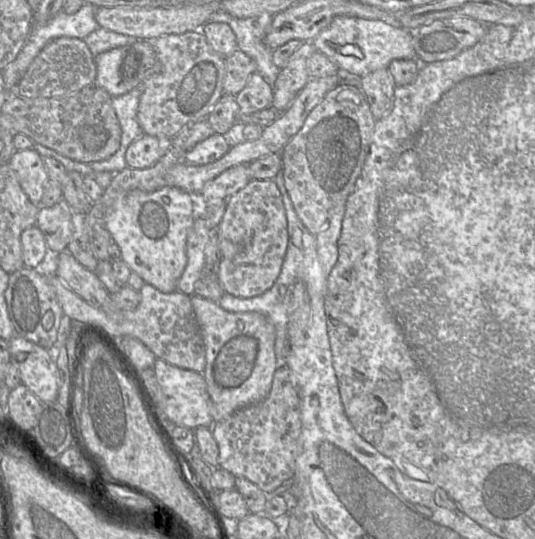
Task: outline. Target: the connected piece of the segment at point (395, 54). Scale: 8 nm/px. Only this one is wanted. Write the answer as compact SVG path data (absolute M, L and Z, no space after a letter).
M336 16L329 26L313 40L315 49L339 68L340 72L352 78L361 78L382 68L388 68L395 59L416 59L410 31L399 25L382 20L369 20L351 16Z

